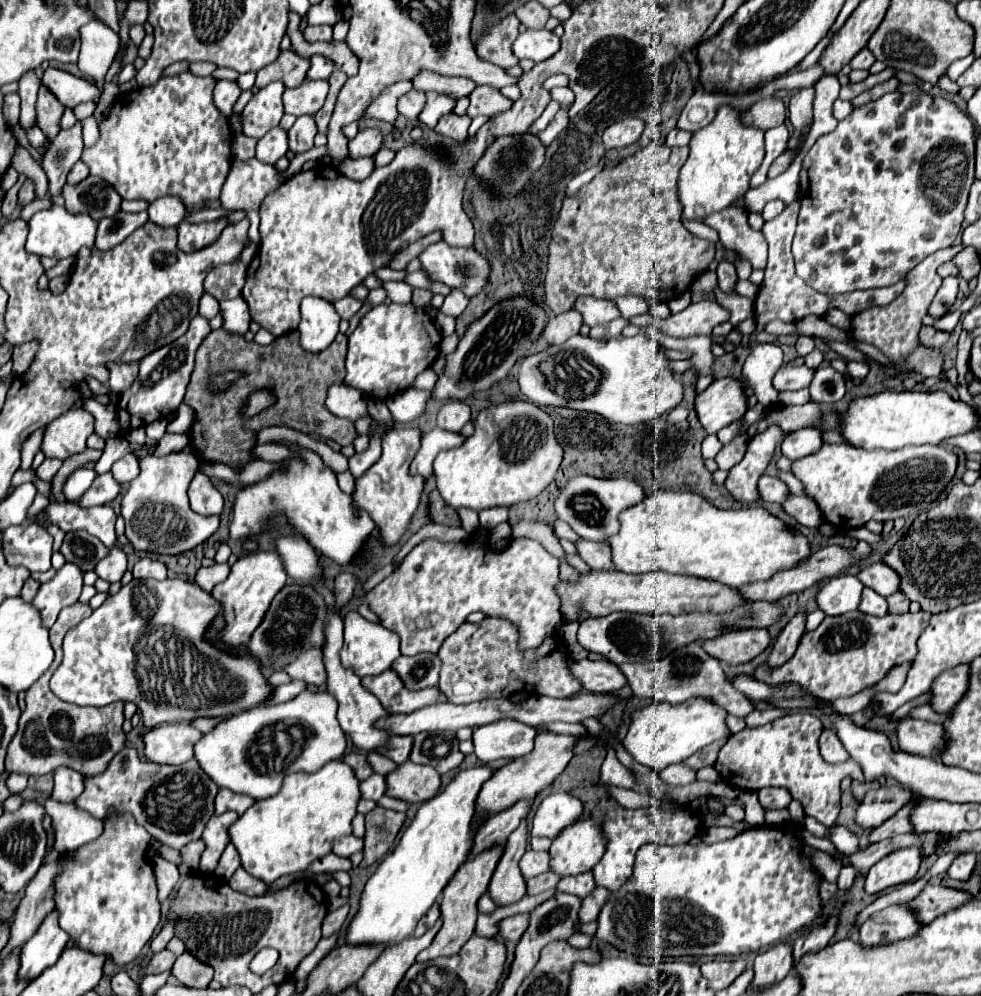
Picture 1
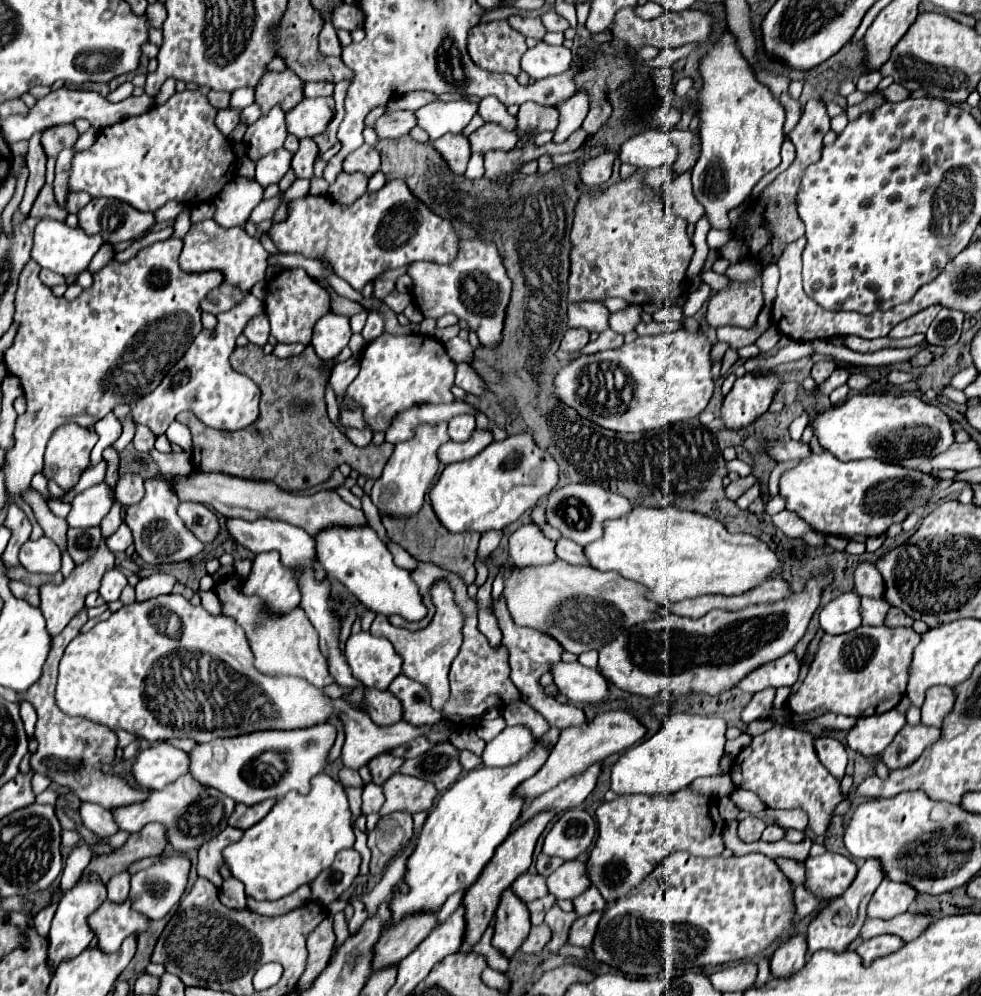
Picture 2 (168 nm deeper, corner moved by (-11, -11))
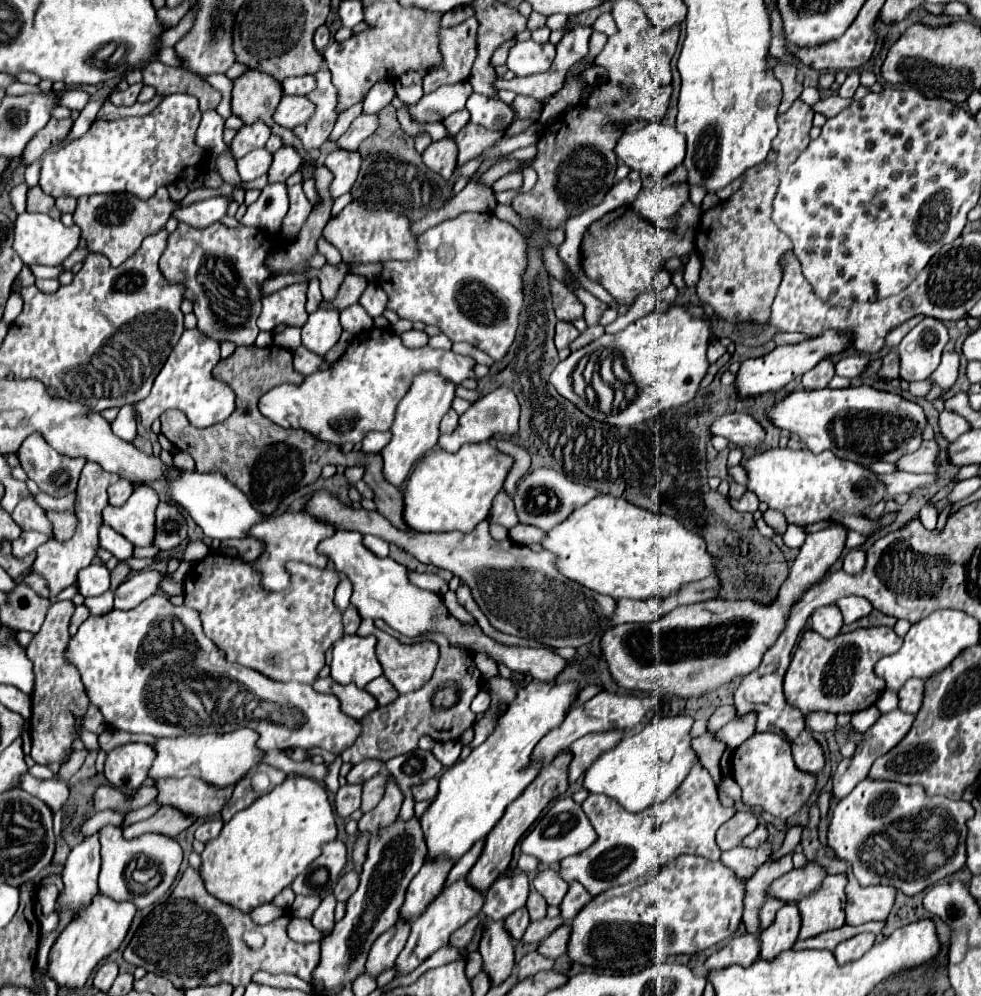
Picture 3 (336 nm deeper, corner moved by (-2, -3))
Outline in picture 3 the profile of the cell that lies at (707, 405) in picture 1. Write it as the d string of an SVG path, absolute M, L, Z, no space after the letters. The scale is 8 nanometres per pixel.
M823 332L811 340L805 340L801 344L795 346L777 346L775 350L771 350L765 356L759 358L749 358L743 360L735 378L735 392L739 400L749 400L755 396L761 396L765 392L777 392L783 386L787 386L789 382L793 382L797 376L803 376L807 370L811 370L817 362L821 362L823 358L827 358L829 354L837 354L845 348L851 346L851 340L847 334L839 334L839 332Z

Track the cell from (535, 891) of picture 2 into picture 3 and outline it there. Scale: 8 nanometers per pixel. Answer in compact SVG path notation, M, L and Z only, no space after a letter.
M525 872L515 876L501 876L493 882L487 892L483 914L491 920L501 920L513 914L517 908L525 906L529 896L529 878Z

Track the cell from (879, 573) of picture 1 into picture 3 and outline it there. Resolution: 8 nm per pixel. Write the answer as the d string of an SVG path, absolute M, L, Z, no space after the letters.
M849 550L843 558L843 570L847 574L853 574L853 576L861 574L865 568L865 562L867 562L867 558L865 558L863 550Z

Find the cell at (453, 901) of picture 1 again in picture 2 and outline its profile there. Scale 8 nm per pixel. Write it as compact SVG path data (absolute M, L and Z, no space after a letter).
M546 810L546 812L540 812L536 814L534 818L526 820L524 824L520 824L518 828L514 828L510 832L510 836L496 848L492 860L486 864L486 868L482 870L482 874L478 876L478 880L466 890L466 896L464 896L464 908L466 908L466 938L464 938L464 944L460 948L462 954L468 954L470 948L482 938L484 930L488 928L490 920L494 918L494 912L498 908L498 902L500 902L500 896L502 892L520 876L528 870L528 866L532 864L532 852L534 852L534 846L536 846L536 840L538 836L544 832L546 824L552 820L554 812Z

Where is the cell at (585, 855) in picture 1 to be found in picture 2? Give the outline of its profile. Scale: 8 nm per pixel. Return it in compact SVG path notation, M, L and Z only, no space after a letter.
M564 862L556 872L546 878L546 886L556 900L574 900L586 888L590 888L590 880L586 876L584 862Z

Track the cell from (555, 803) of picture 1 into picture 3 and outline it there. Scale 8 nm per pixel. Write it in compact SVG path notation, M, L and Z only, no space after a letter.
M557 798L551 808L537 820L535 828L527 838L521 842L521 852L531 854L539 858L543 864L555 864L571 854L577 854L585 848L589 848L595 842L595 830L591 828L591 822L587 820L585 812L581 810L581 804L577 804L573 798Z

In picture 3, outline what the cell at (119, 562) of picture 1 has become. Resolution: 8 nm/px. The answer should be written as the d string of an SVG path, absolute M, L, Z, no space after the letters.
M91 564L79 572L77 586L83 596L101 596L109 590L109 570L105 564Z

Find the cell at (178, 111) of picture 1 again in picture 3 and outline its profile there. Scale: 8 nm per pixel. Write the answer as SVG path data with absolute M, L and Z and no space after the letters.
M171 94L171 96L165 96L163 102L161 102L151 114L147 114L147 116L129 116L129 118L121 118L121 120L113 120L113 122L109 122L109 120L95 120L95 122L91 124L91 128L87 130L85 136L81 136L79 140L73 140L71 144L67 144L67 146L61 148L59 152L45 156L45 160L43 160L43 164L41 164L41 180L39 180L39 186L43 188L45 194L49 194L49 196L53 196L53 198L59 198L61 194L79 198L79 196L85 196L85 194L91 196L91 194L109 194L109 192L129 192L129 194L133 194L133 196L139 196L141 200L147 200L147 198L151 198L151 196L155 194L157 188L181 180L181 178L185 176L185 170L187 170L187 168L203 168L203 166L205 166L207 152L195 144L195 132L197 132L197 128L199 128L199 120L201 120L199 102L197 102L195 96L191 96L191 94Z

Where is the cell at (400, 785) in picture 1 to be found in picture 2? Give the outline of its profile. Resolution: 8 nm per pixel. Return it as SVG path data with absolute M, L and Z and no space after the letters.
M394 774L382 784L382 788L384 788L386 800L378 812L380 816L392 814L396 810L404 810L410 814L430 810L438 796L438 790L434 784L428 784L426 780L420 780L414 776L410 778L404 774Z

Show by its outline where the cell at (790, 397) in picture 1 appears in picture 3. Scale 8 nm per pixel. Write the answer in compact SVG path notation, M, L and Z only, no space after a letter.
M847 356L847 358L841 358L837 364L835 364L835 374L837 376L845 376L845 378L855 378L861 374L861 370L867 366L869 358L867 356Z

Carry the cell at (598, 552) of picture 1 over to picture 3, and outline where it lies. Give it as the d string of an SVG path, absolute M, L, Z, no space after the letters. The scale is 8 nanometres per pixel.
M517 524L509 530L509 538L517 544L525 544L525 546L531 546L531 544L541 544L543 542L543 536L547 532L541 530L541 528L535 528L535 526L527 526L527 524Z

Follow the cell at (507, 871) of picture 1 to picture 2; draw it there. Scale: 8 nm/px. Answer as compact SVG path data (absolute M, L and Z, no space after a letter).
M510 890L502 894L498 912L496 912L496 926L492 946L500 950L506 958L512 958L516 950L520 950L522 942L528 938L530 920L528 908L522 900L516 900Z

